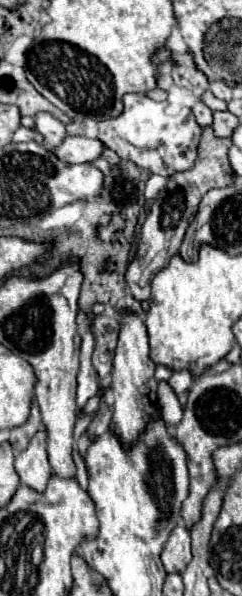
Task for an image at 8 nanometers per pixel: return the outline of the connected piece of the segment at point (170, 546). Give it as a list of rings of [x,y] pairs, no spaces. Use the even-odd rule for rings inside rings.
[[[177,526],[171,532],[171,536],[169,536],[169,540],[167,540],[165,548],[163,548],[161,562],[163,562],[167,574],[183,574],[189,560],[191,560],[189,532],[185,530],[185,526]]]

